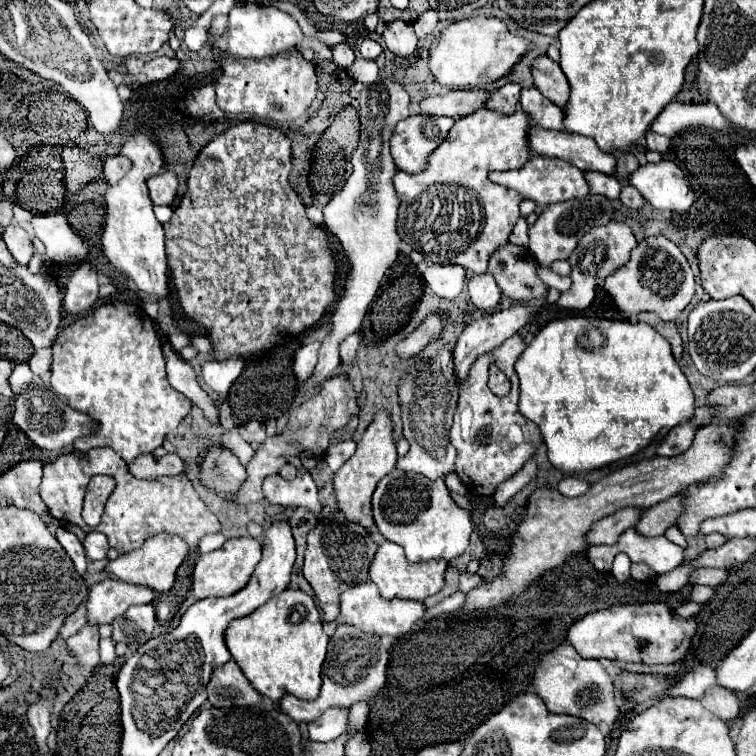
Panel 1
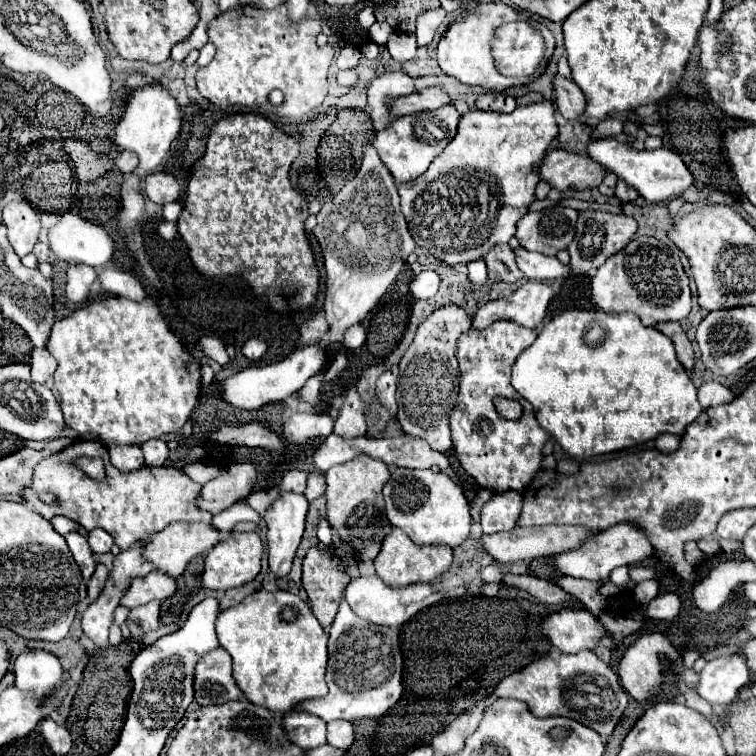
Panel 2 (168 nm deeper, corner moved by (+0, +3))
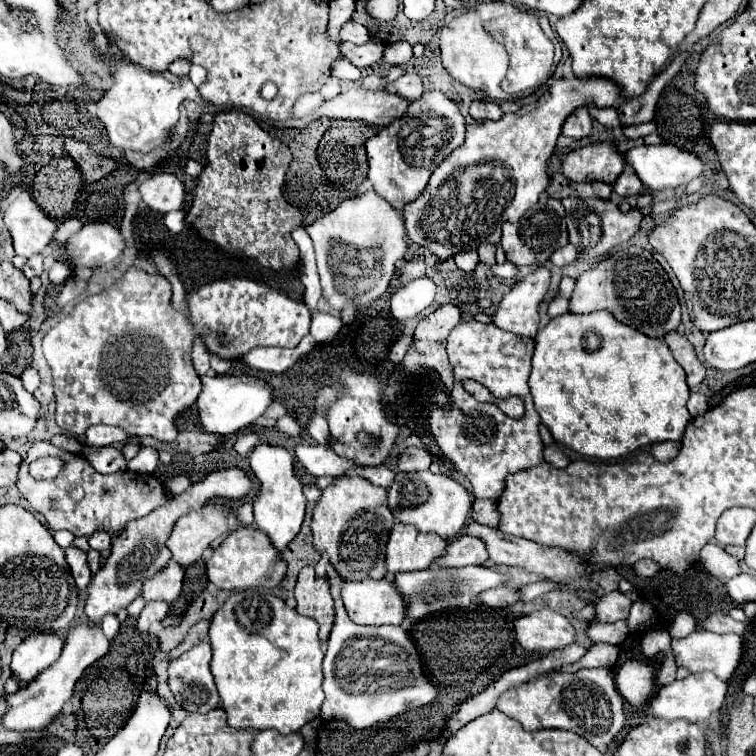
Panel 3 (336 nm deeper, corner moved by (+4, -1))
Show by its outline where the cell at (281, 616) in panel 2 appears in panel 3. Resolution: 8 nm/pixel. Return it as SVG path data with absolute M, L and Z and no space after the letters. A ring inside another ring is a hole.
M241 591L231 595L221 609L215 611L209 627L213 661L211 673L215 677L221 705L227 711L227 721L235 729L277 729L283 735L299 731L305 723L313 721L319 715L319 707L325 699L323 692L323 663L324 652L321 641L317 637L319 625L317 621L299 615L295 609L287 607L287 603L275 595L263 595L259 591ZM239 619L253 619L255 627L243 627Z

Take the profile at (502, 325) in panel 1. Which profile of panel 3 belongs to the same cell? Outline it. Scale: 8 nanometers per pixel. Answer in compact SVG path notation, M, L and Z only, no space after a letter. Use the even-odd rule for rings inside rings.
M537 269L535 273L517 281L501 299L493 313L493 323L515 335L535 337L539 325L539 305L549 291L549 271Z

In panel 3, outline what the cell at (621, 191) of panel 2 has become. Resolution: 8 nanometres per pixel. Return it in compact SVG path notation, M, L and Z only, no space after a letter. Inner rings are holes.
M627 165L623 169L623 173L619 175L619 179L613 183L613 189L621 197L631 197L631 195L639 195L643 191L643 185L641 185L639 177L635 175L635 171Z

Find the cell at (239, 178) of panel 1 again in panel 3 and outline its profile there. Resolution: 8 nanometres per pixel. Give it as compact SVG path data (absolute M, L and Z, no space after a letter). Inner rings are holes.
M233 109L215 117L207 161L193 193L193 205L185 215L185 225L231 255L255 259L273 271L297 271L299 253L291 231L301 225L303 215L281 193L281 181L285 181L291 163L289 147L263 131L251 115Z

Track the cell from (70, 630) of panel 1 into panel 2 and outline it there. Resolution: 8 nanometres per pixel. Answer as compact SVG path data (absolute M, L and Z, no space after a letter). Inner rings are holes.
M97 563L97 569L95 569L95 573L93 573L91 581L89 581L89 587L87 587L89 601L95 601L95 599L97 599L97 595L101 593L101 589L103 589L107 577L109 577L109 569L107 569L103 563Z

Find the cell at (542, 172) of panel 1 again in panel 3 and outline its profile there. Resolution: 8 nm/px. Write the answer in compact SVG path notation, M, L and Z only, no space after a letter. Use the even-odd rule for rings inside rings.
M591 143L573 149L563 159L563 175L571 183L595 183L603 181L613 185L621 175L625 161L611 143Z

